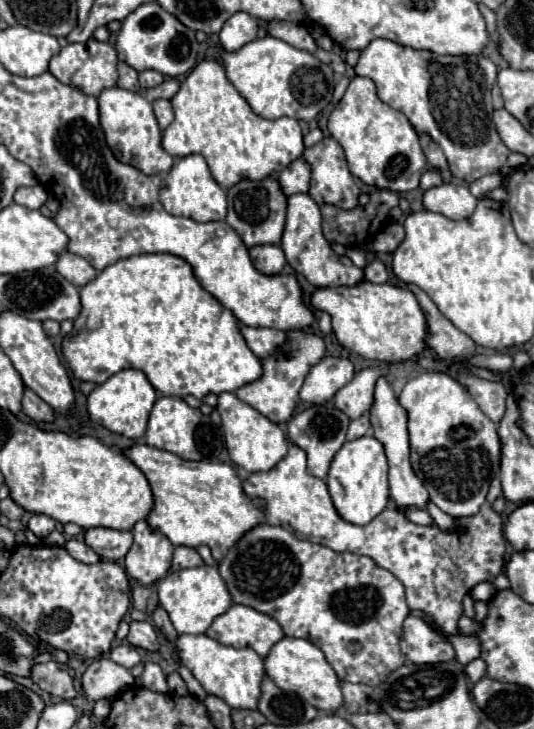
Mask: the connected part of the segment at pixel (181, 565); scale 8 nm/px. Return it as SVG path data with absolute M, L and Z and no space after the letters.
M179 545L173 549L173 559L171 559L171 567L167 571L167 575L179 571L179 569L187 569L187 567L199 567L199 565L205 565L201 555L197 553L197 549L193 547L185 547L185 545Z

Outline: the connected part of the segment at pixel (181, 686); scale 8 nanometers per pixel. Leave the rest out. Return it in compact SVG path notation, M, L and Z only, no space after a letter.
M173 671L169 677L167 677L167 683L169 683L169 689L171 689L171 695L187 695L187 685L185 681L181 679L181 675L177 671Z

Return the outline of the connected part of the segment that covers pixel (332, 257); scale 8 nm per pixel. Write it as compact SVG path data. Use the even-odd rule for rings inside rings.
M299 193L287 199L287 219L285 219L285 231L281 239L281 249L287 257L287 263L315 287L355 285L363 281L363 271L355 267L347 255L339 257L329 251L329 241L321 233L319 205L309 195Z

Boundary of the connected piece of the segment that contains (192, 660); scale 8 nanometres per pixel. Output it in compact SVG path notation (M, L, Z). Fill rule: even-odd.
M179 635L175 645L179 649L181 663L193 673L193 677L201 683L207 695L223 699L233 709L257 709L265 669L263 659L253 649L227 647L207 635Z

